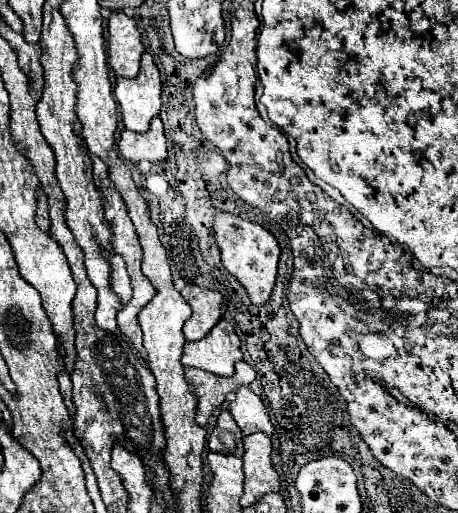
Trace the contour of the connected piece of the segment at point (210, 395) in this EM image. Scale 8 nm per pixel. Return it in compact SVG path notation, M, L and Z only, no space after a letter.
M239 361L235 365L235 373L231 377L211 375L207 371L193 369L193 367L185 369L185 375L187 375L187 381L189 381L189 389L197 397L195 421L201 427L205 427L213 409L217 409L225 401L227 393L239 389L241 385L249 385L255 379L253 367L249 367L245 361Z

